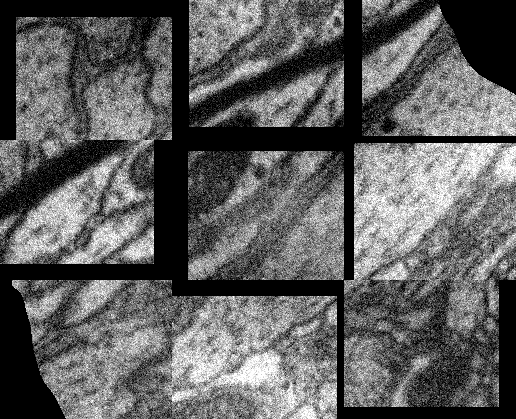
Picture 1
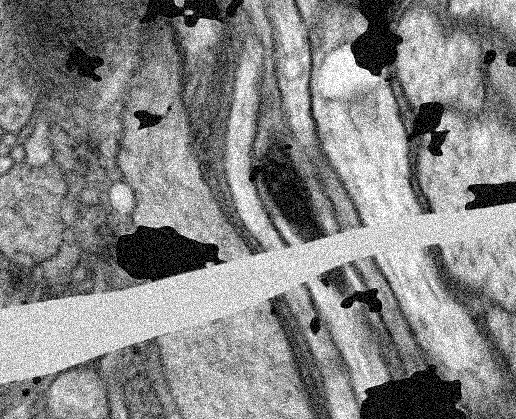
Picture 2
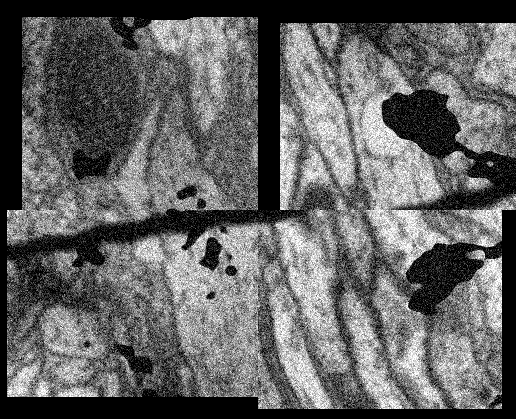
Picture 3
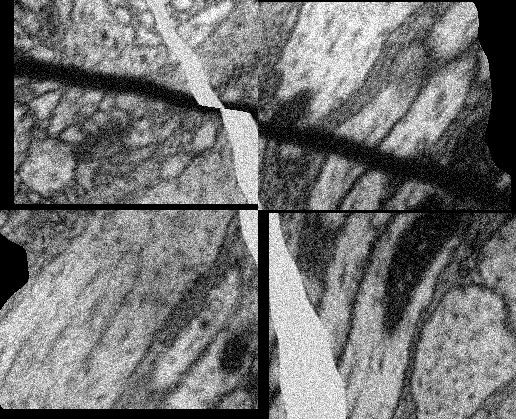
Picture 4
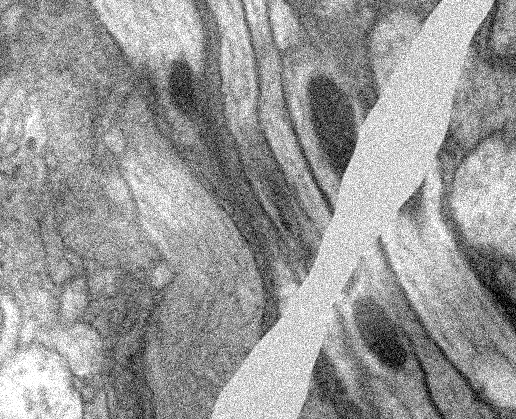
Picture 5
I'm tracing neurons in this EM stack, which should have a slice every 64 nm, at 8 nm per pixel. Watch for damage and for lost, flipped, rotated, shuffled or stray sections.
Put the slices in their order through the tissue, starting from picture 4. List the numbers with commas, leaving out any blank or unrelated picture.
4, 5, 2, 3, 1

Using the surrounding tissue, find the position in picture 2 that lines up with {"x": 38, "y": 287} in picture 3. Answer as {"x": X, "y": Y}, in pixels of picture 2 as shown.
{"x": 29, "y": 293}

